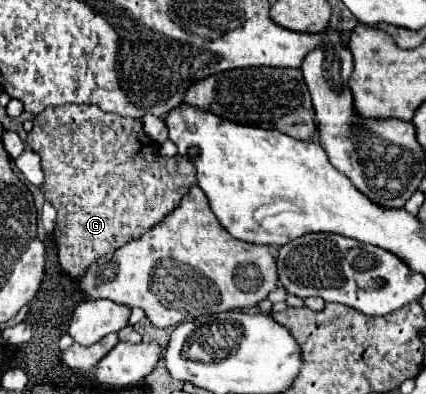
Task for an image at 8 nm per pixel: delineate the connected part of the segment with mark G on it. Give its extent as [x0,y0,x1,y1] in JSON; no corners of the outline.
[27,106,195,278]

